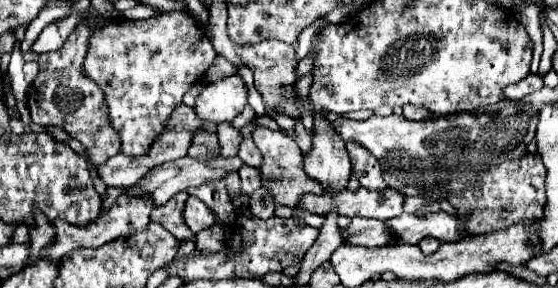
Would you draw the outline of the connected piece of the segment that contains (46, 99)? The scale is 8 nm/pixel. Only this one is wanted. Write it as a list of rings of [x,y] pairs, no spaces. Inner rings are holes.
[[[82,24],[66,38],[60,50],[40,54],[40,72],[28,88],[26,106],[30,108],[34,124],[62,126],[74,140],[82,142],[90,164],[96,166],[120,152],[120,138],[108,124],[108,106],[104,104],[104,94],[100,88],[96,88],[96,84],[92,84],[92,80],[88,80],[88,76],[84,76],[82,70],[84,52],[88,48],[88,32],[90,26]]]

